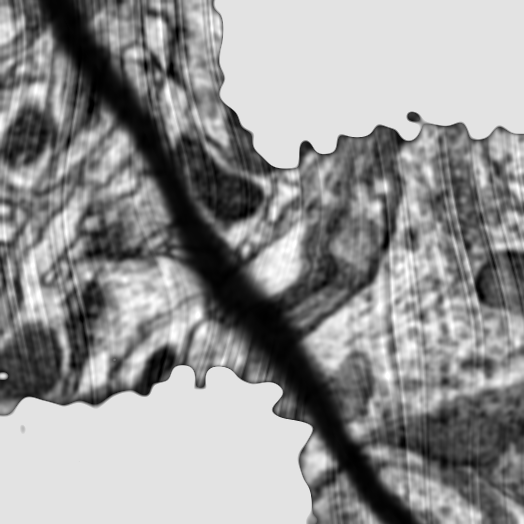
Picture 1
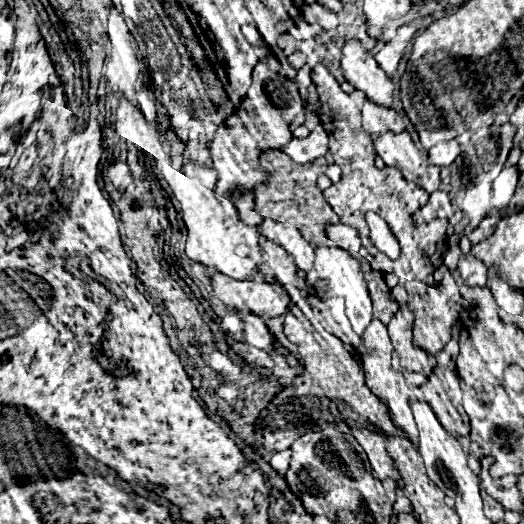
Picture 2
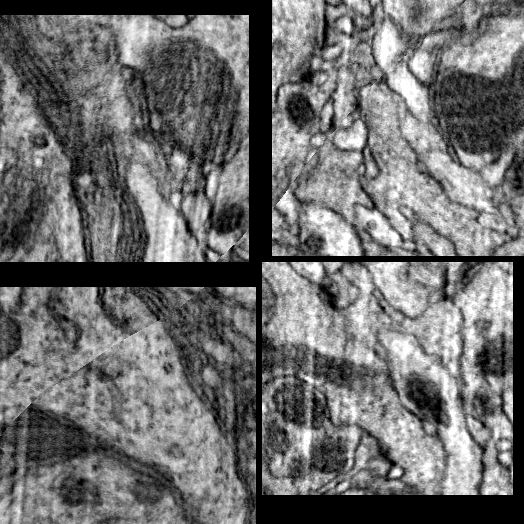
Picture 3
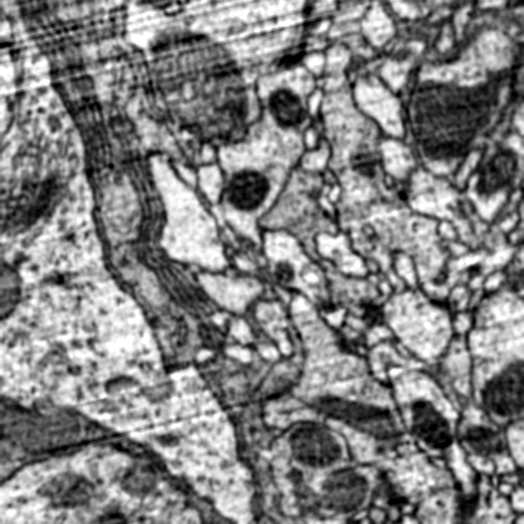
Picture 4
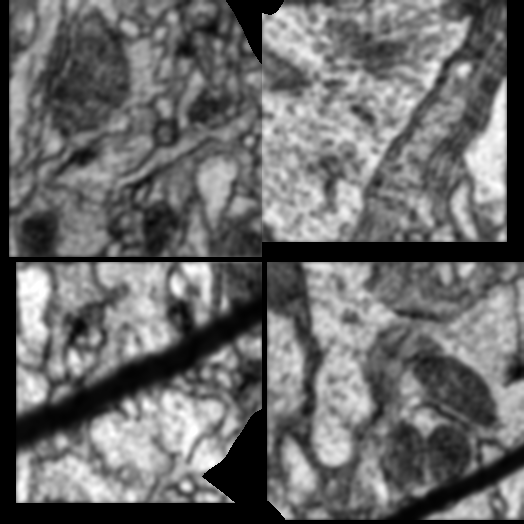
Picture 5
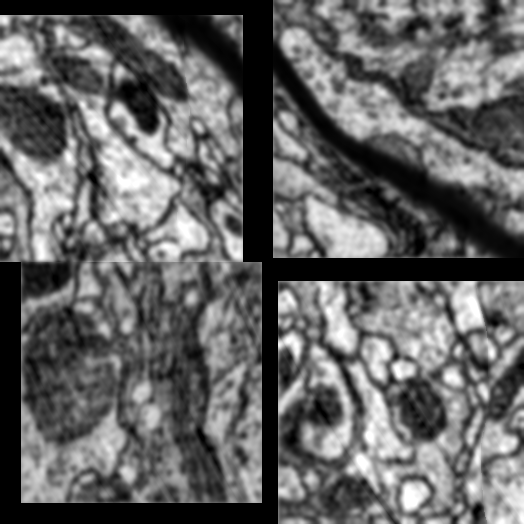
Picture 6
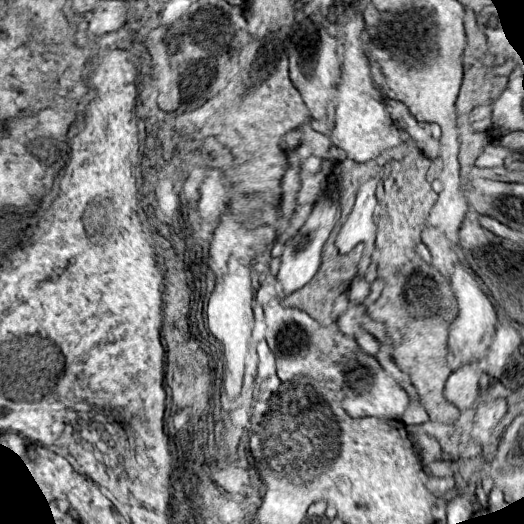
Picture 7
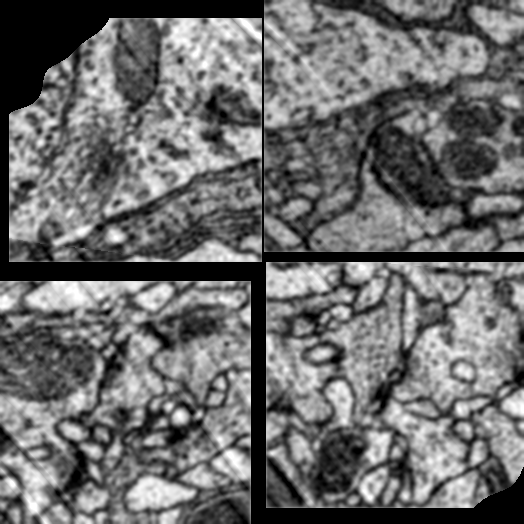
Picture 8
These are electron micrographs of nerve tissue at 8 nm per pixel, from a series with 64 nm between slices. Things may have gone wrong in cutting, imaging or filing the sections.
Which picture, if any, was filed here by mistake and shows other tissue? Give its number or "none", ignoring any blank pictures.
none

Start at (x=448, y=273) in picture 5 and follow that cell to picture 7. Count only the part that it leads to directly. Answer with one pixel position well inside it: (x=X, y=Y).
(x=196, y=175)

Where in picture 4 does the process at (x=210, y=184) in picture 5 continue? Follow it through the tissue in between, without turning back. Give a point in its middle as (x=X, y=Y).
(x=373, y=97)

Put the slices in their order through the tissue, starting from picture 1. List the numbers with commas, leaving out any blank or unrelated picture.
1, 6, 7, 4, 3, 2, 8, 5

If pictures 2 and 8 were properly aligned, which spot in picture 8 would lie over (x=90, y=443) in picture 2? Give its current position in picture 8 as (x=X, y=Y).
(x=311, y=11)

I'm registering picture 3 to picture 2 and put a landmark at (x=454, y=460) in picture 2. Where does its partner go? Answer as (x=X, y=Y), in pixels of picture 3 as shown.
(x=436, y=386)

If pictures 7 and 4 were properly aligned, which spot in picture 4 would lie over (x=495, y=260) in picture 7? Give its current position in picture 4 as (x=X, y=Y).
(x=445, y=136)

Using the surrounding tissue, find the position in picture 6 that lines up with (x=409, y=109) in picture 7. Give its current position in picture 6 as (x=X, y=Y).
(x=79, y=190)

